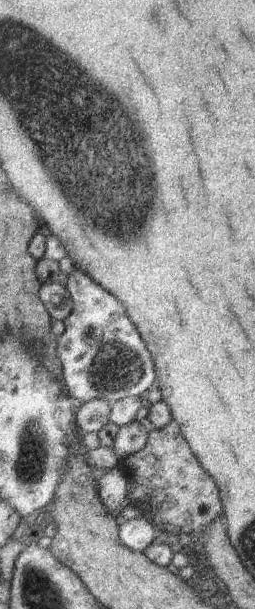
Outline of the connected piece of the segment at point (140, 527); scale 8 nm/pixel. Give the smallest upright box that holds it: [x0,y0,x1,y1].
[120,516,161,553]

